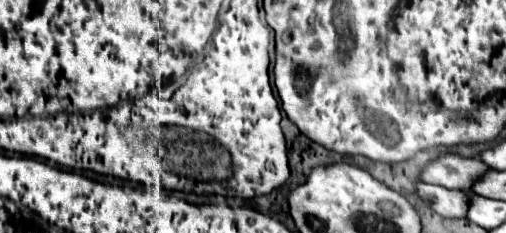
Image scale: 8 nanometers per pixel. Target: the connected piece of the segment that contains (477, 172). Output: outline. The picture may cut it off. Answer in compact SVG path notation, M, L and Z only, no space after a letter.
M446 153L424 169L422 181L446 189L472 189L476 179L480 179L488 169L490 167L486 167L486 163L478 159L466 159L460 155Z

